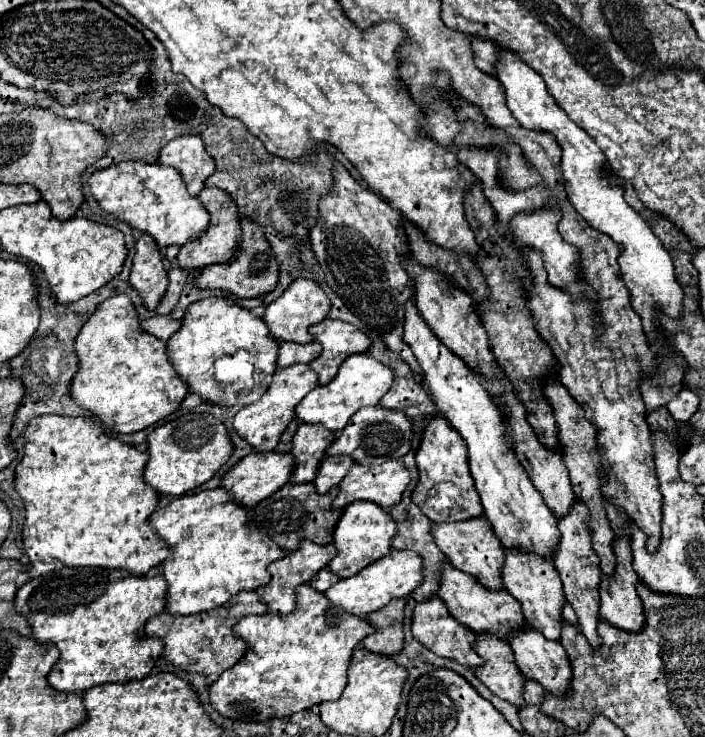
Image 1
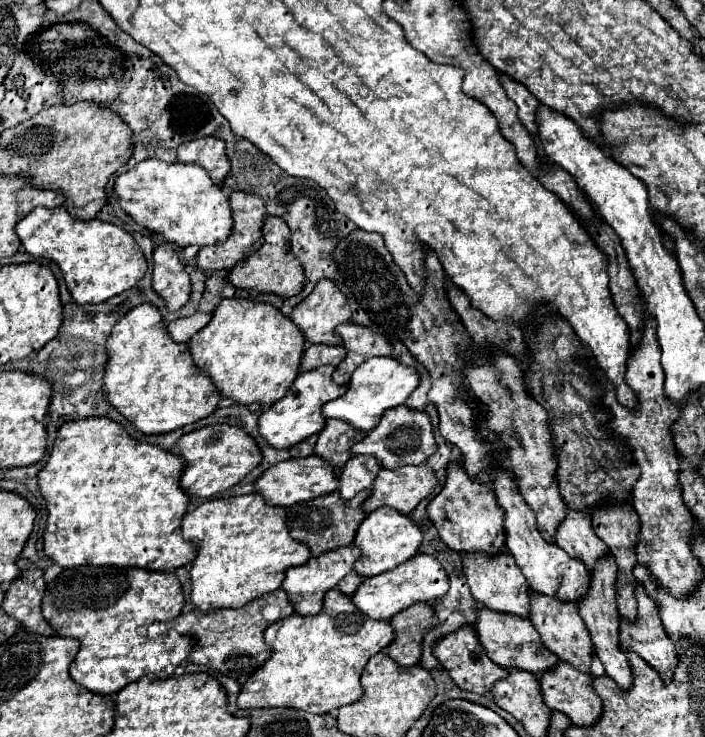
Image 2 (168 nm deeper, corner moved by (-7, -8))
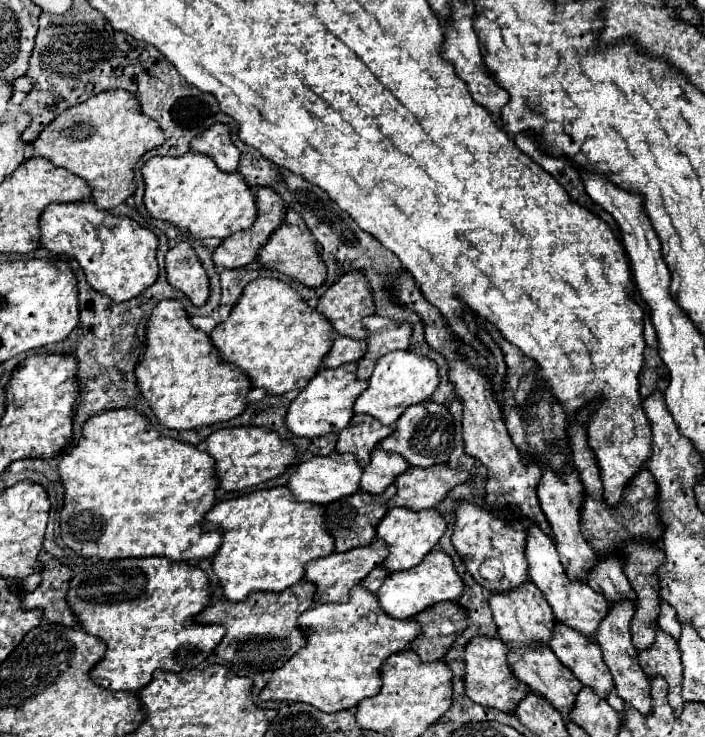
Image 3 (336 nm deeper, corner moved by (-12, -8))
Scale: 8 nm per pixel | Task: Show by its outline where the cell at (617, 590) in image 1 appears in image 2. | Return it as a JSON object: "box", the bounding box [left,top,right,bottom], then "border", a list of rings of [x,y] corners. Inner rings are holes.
{"box":[619,585,679,683],"border":[[[637,585],[635,597],[637,597],[637,603],[639,603],[639,617],[633,623],[627,621],[627,619],[621,619],[621,631],[619,631],[621,633],[621,649],[623,651],[633,651],[639,657],[643,657],[659,673],[659,677],[663,679],[663,683],[671,683],[673,673],[675,673],[675,667],[679,663],[675,643],[667,637],[665,627],[663,627],[663,623],[659,619],[657,605],[653,603],[653,599],[649,599],[649,595],[645,593],[643,585]]]}

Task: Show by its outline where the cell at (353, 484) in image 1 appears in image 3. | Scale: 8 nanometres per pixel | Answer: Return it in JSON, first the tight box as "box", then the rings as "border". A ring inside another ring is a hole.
{"box":[388,465,470,511],"border":[[[448,465],[436,467],[410,467],[402,475],[396,477],[396,495],[388,501],[388,509],[404,507],[410,511],[422,511],[434,507],[438,501],[446,497],[446,493],[470,479],[470,473],[450,469]]]}

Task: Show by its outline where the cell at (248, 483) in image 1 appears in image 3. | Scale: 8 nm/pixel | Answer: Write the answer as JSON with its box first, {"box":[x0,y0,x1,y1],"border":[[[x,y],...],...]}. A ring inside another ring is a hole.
{"box":[286,453,362,503],"border":[[[330,453],[326,457],[312,457],[304,463],[300,463],[294,473],[290,475],[286,487],[290,489],[292,497],[296,501],[308,501],[308,503],[332,503],[336,499],[342,499],[346,495],[352,495],[358,491],[362,469],[356,463],[354,455],[340,455],[340,453]]]}

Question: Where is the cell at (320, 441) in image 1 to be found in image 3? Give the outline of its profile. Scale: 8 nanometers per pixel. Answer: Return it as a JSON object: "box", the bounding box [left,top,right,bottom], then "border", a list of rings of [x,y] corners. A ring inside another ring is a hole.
{"box":[336,415,394,467],"border":[[[354,415],[350,425],[338,435],[336,451],[356,455],[360,467],[366,467],[376,443],[388,437],[392,431],[394,427],[384,427],[382,423],[376,423],[376,419],[372,419],[370,415]]]}

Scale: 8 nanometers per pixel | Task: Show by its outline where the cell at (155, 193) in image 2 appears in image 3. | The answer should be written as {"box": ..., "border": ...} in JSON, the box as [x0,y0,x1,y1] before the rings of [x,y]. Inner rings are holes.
{"box":[142,151,256,239],"border":[[[188,151],[182,157],[152,157],[142,165],[142,177],[144,177],[144,205],[148,215],[176,225],[182,233],[186,233],[186,237],[226,239],[232,233],[250,229],[256,219],[254,193],[246,185],[244,177],[240,173],[220,173],[218,167],[212,163],[212,159],[204,155]]]}

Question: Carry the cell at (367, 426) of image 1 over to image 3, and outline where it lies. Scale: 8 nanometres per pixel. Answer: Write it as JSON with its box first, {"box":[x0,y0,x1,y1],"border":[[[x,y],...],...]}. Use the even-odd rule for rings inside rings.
{"box":[376,401,454,467],"border":[[[424,401],[424,403],[418,403],[416,407],[408,407],[408,411],[404,411],[396,421],[394,433],[382,439],[376,445],[376,449],[398,453],[412,467],[430,467],[430,465],[448,461],[448,455],[452,451],[452,439],[454,439],[454,433],[452,433],[448,409],[434,401]],[[424,419],[426,419],[426,429],[424,429]]]}

